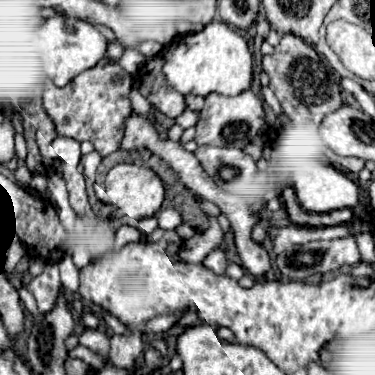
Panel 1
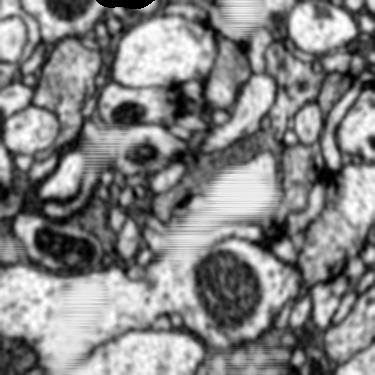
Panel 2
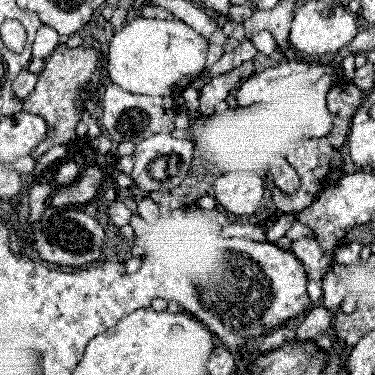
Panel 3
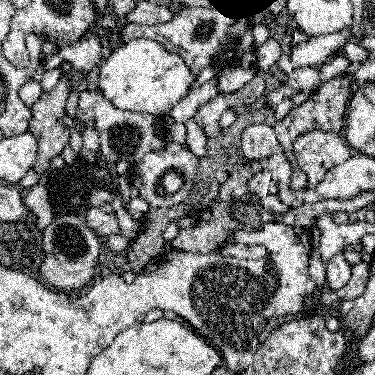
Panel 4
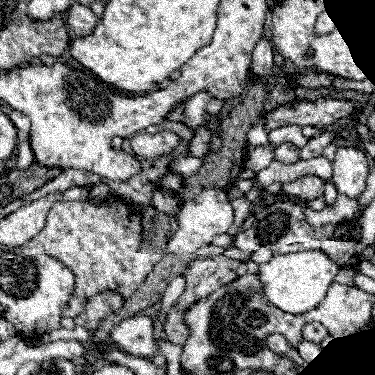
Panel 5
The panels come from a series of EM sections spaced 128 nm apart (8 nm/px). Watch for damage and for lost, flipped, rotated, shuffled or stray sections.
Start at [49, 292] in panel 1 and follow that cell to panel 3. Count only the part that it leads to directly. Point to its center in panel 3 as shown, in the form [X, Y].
[335, 291]

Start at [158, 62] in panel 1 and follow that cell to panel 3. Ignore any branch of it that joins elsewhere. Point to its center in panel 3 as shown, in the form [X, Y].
[216, 91]

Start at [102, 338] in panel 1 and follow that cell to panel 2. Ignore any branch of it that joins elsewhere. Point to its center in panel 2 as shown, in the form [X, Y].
[280, 354]

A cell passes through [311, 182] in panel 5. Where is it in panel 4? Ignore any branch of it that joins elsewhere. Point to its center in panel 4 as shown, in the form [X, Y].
[52, 137]

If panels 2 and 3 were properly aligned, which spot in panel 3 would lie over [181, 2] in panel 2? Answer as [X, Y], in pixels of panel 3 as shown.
[182, 4]

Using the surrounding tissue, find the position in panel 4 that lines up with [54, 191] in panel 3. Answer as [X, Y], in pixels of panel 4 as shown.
[53, 208]

